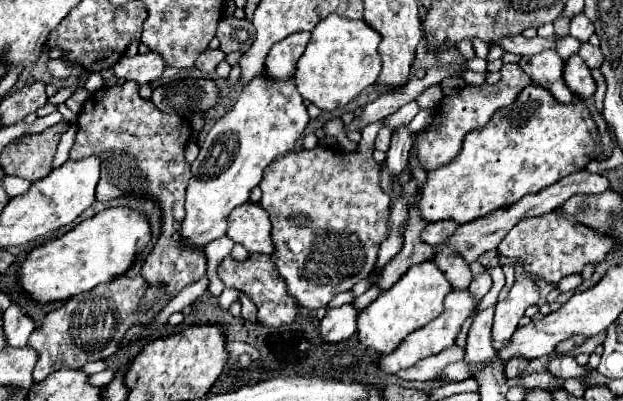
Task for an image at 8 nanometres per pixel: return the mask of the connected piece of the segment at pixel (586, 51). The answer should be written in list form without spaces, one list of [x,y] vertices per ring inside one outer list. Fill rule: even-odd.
[[[583,42],[581,48],[579,48],[579,56],[587,62],[589,68],[599,68],[601,62],[603,62],[603,54],[597,46],[591,46],[589,42]]]

